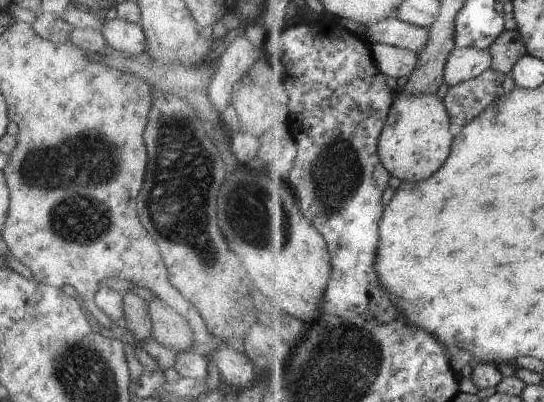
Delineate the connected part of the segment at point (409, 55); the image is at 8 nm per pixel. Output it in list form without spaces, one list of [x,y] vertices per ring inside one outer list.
[[[374,44],[372,49],[378,69],[389,77],[399,79],[399,77],[406,76],[408,78],[418,66],[419,53],[407,48],[389,44]]]

